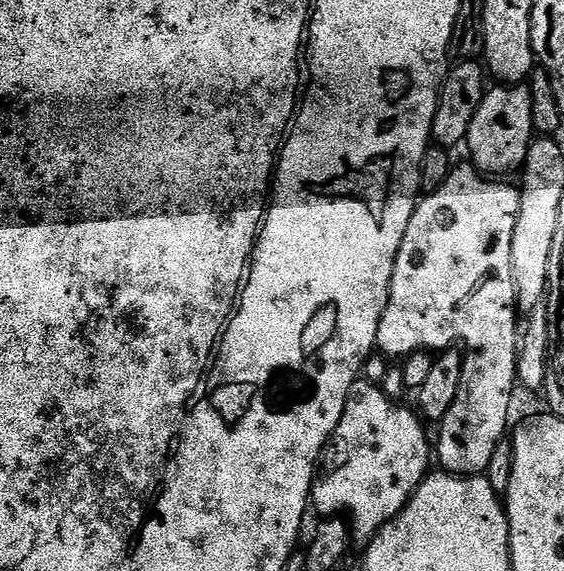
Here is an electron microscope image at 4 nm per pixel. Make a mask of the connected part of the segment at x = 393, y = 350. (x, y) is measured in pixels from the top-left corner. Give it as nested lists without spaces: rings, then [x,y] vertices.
[[[464,162],[463,165],[452,167],[450,176],[444,181],[441,187],[435,192],[428,192],[416,203],[413,210],[413,218],[409,218],[409,226],[405,226],[405,238],[397,250],[397,258],[393,266],[393,278],[391,279],[391,293],[389,302],[385,306],[385,314],[379,323],[377,330],[377,348],[382,355],[388,358],[406,358],[414,352],[424,350],[439,350],[444,347],[443,340],[447,342],[461,343],[463,353],[463,373],[461,374],[461,390],[457,390],[457,398],[453,398],[453,406],[449,406],[449,414],[438,425],[439,444],[437,440],[437,460],[439,460],[446,471],[456,476],[478,476],[486,473],[493,457],[493,452],[497,449],[499,443],[505,438],[503,432],[507,428],[507,411],[511,408],[511,395],[517,389],[515,379],[515,363],[519,357],[519,337],[521,335],[521,316],[517,311],[517,293],[515,283],[513,282],[513,230],[517,230],[517,214],[521,210],[519,201],[519,188],[511,184],[498,184],[498,179],[488,178],[480,173],[479,169],[470,162]]]

